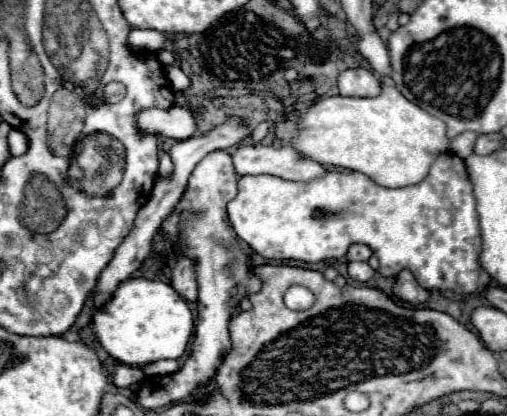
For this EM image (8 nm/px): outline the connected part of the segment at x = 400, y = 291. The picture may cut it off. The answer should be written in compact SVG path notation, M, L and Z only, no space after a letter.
M400 273L396 277L396 283L394 283L394 289L392 291L394 291L394 295L400 301L406 301L410 305L422 305L422 303L426 303L430 299L430 291L424 289L424 287L420 287L416 283L416 279L410 277L410 273L408 275L402 275Z

